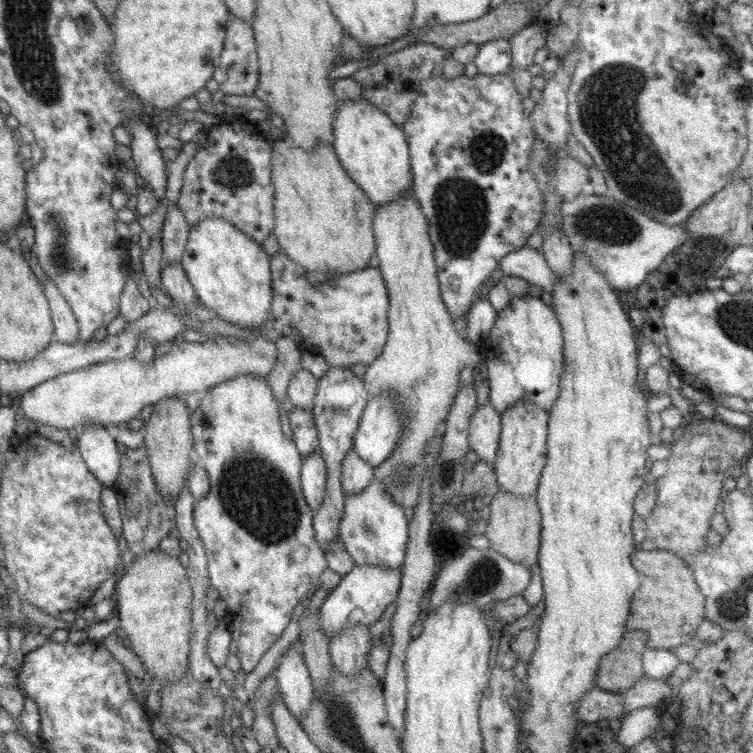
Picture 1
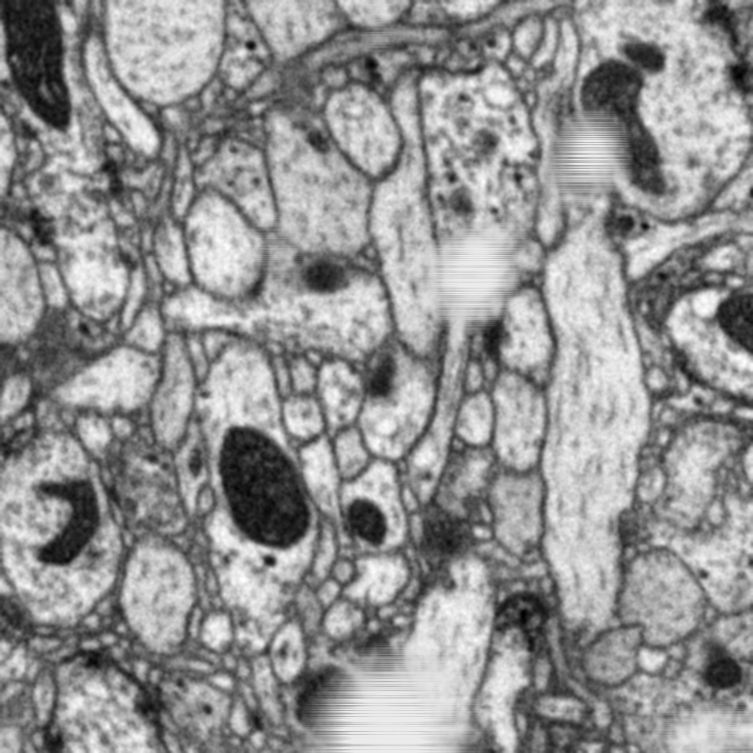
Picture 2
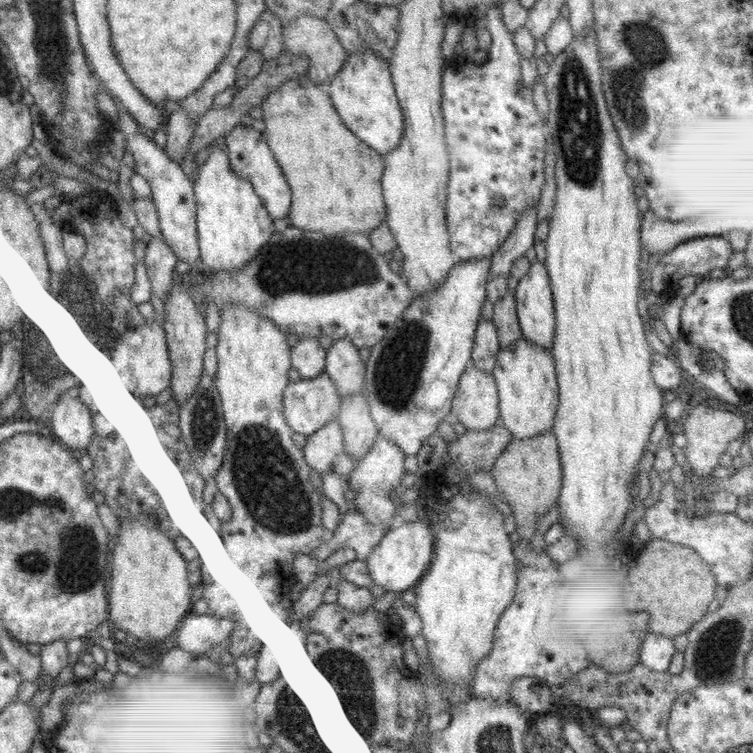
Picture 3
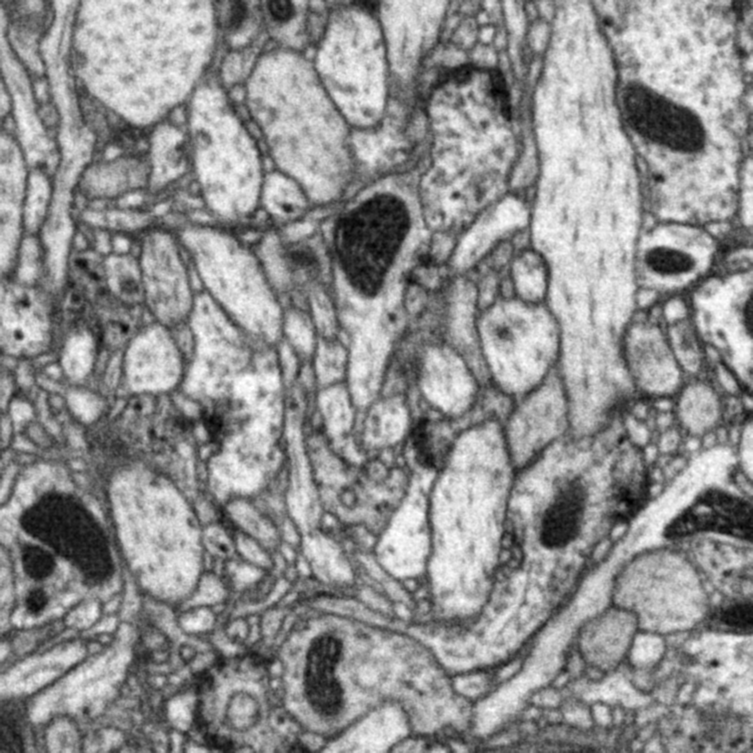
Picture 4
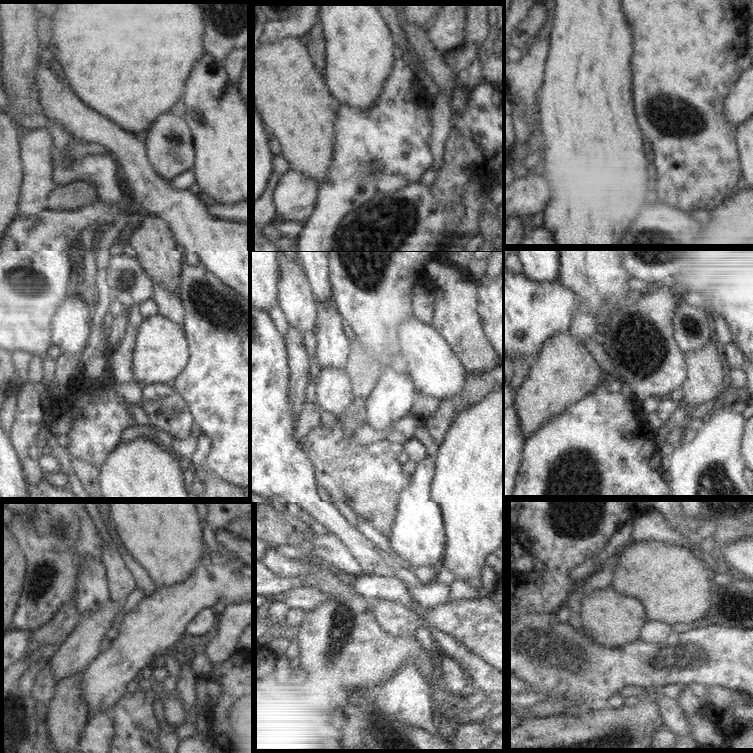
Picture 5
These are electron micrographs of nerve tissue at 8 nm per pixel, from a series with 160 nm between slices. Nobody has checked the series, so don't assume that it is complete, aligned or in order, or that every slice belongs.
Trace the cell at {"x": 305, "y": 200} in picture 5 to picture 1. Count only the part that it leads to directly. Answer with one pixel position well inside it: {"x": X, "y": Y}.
{"x": 230, "y": 176}

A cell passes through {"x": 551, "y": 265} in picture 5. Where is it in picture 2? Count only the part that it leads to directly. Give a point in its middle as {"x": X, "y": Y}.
{"x": 526, "y": 346}

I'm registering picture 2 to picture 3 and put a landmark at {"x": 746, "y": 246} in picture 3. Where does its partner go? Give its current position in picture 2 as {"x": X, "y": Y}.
{"x": 744, "y": 247}

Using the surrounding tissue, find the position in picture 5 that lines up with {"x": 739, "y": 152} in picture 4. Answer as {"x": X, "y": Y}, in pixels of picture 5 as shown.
{"x": 743, "y": 144}

